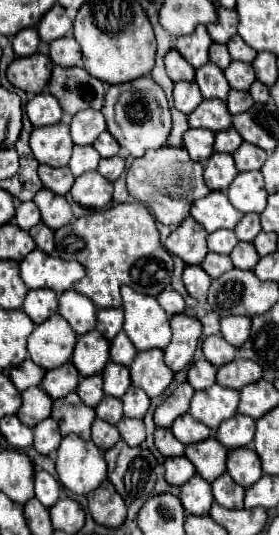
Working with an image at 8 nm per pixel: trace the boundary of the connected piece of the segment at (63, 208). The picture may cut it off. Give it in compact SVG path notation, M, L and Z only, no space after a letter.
M40 189L34 197L34 203L42 213L42 223L46 223L52 231L64 227L74 219L70 203L62 195L52 193L50 189Z

